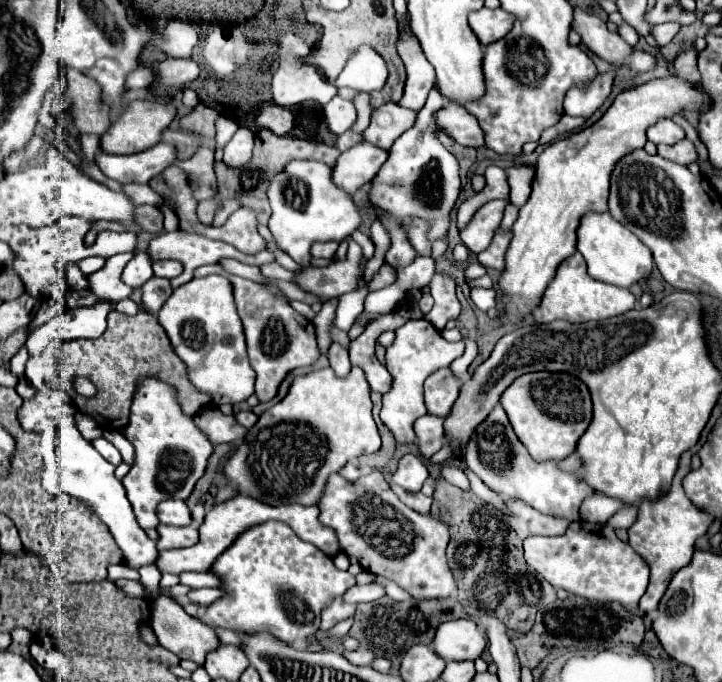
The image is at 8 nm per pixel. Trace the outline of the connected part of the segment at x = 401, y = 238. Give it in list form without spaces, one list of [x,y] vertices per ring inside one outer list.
[[[381,220],[381,222],[385,224],[385,228],[389,230],[389,236],[391,236],[391,248],[389,248],[389,252],[387,252],[387,264],[391,264],[393,268],[403,268],[403,266],[411,264],[417,254],[415,254],[413,246],[407,242],[405,230],[401,230],[401,228],[399,228],[395,222],[391,222],[391,220],[389,220],[389,222]]]

